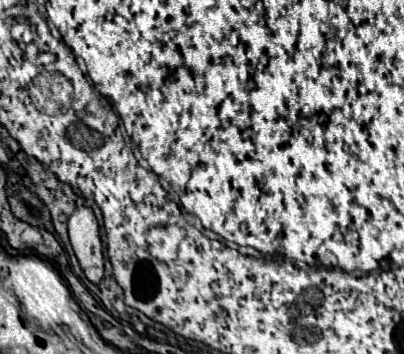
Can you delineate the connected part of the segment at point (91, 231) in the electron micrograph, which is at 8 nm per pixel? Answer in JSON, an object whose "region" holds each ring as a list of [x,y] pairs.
{"region":[[[82,204],[74,210],[74,214],[68,220],[68,234],[74,254],[78,256],[78,262],[86,278],[98,284],[104,274],[104,256],[102,256],[98,220],[90,206]]]}

